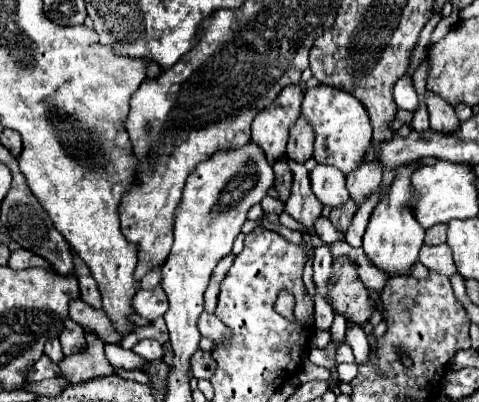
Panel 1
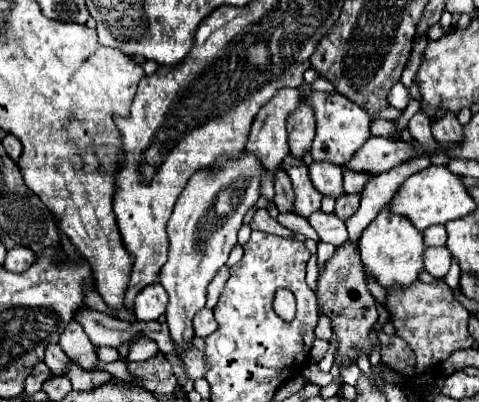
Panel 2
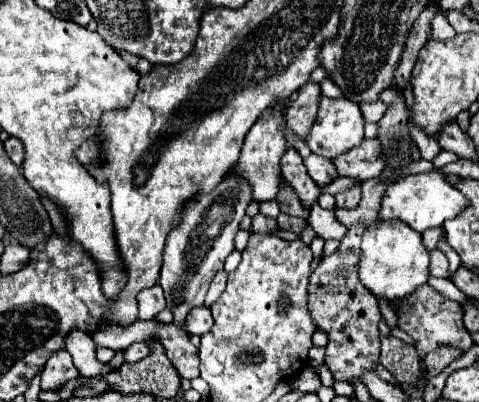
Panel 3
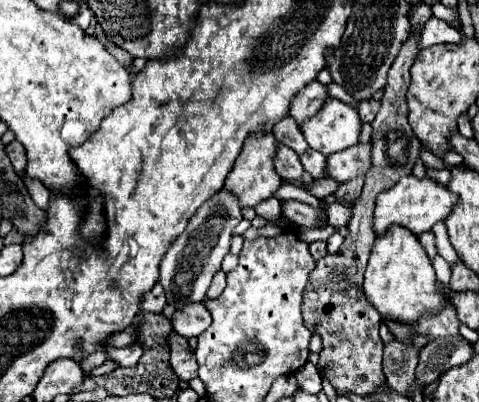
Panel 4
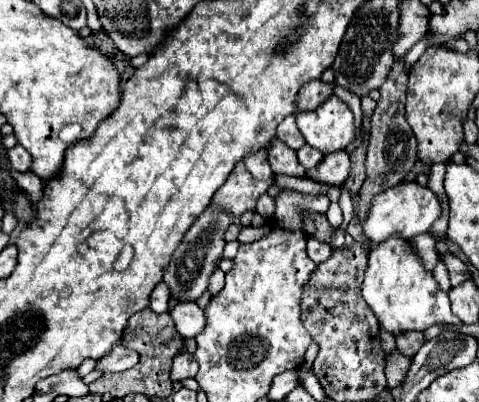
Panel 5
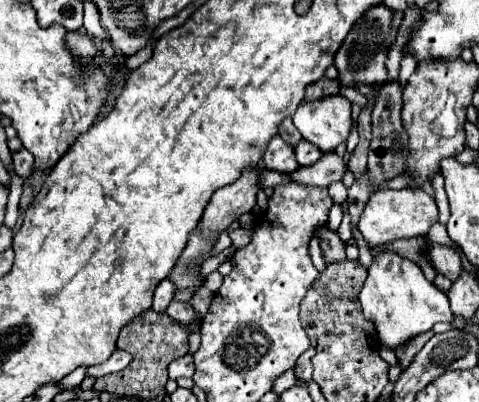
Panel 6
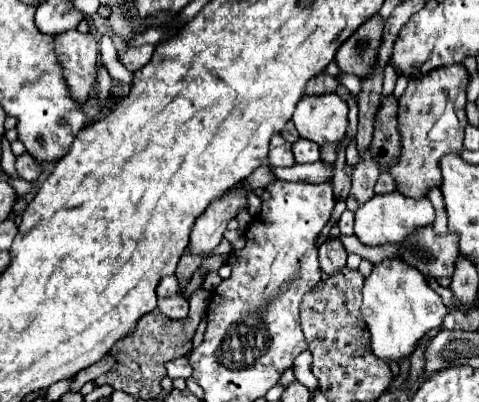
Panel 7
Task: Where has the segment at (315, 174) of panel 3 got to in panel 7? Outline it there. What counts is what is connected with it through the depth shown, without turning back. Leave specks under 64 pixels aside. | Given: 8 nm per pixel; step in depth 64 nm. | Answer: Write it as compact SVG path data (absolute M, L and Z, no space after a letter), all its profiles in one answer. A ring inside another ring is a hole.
M300 138L292 144L292 154L294 154L296 162L300 162L300 164L320 160L320 148L316 144L312 144L310 140L304 140L304 138Z

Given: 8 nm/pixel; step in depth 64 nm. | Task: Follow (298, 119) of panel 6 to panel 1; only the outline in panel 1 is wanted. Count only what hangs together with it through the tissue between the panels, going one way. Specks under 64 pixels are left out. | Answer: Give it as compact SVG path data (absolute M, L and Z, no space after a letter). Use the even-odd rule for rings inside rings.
M324 84L310 88L302 100L302 116L314 128L314 160L318 164L336 166L344 174L360 168L362 156L368 150L368 144L372 144L372 124L368 112L352 94Z

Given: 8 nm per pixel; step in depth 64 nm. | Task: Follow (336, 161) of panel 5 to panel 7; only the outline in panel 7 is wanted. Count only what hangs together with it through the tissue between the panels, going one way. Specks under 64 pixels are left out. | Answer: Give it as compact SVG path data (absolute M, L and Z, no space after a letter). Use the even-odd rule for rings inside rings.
M322 162L294 164L292 168L270 168L270 172L272 176L276 176L276 180L286 182L320 182L334 176L334 168Z

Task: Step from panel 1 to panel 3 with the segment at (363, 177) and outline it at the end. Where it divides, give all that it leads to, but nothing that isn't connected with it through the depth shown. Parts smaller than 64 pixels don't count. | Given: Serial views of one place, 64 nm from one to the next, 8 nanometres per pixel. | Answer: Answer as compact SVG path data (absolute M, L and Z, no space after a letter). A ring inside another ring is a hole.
M336 178L332 180L332 184L328 184L328 188L322 188L322 192L328 192L328 194L338 194L338 192L344 192L346 188L354 186L358 180L352 180L352 178Z

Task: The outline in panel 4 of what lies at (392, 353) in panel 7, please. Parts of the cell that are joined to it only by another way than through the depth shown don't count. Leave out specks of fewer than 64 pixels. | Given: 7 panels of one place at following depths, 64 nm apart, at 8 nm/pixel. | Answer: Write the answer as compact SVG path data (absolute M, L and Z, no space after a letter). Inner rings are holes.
M390 226L384 236L376 238L366 266L362 292L384 320L408 326L418 324L424 316L440 312L448 302L444 292L438 290L434 268L418 238L402 226Z

